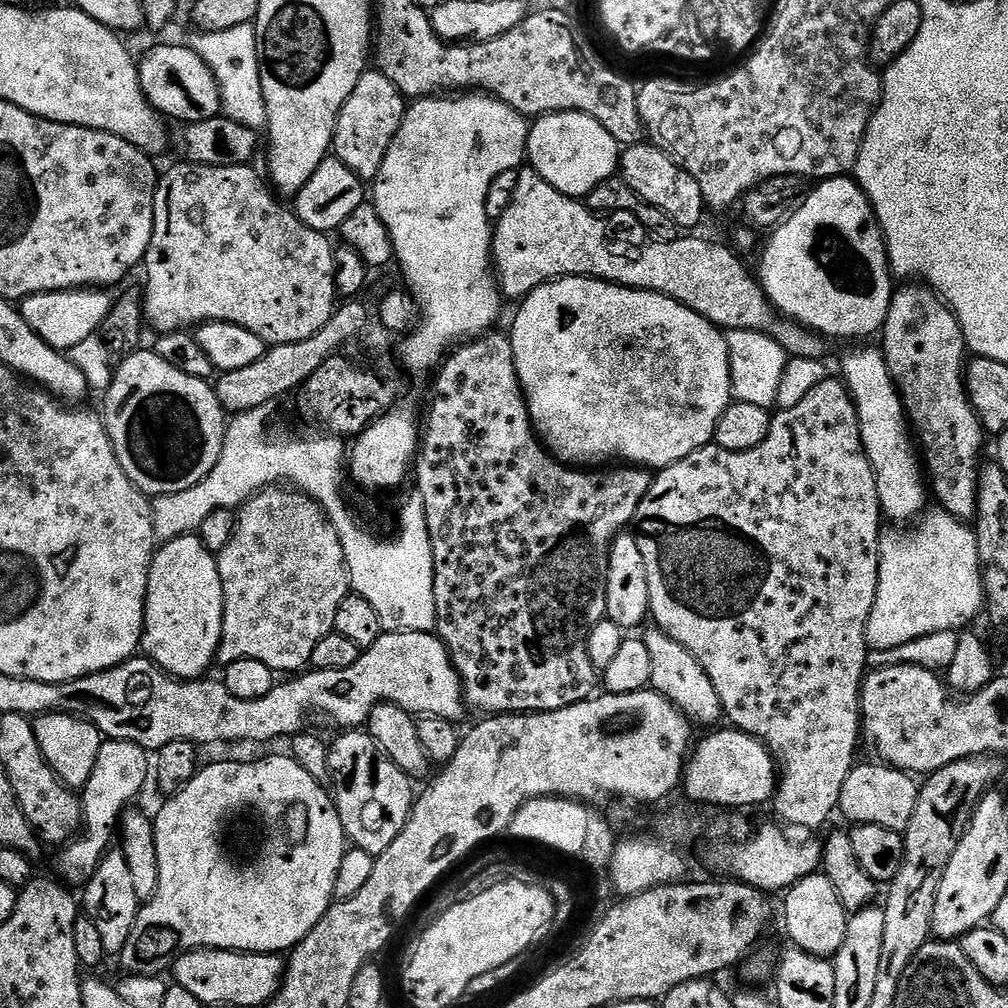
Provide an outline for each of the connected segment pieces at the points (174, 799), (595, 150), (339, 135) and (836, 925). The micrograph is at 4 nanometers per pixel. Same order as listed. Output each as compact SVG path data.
M284 754L284 756L268 756L265 760L252 760L249 764L207 764L208 763L205 763L203 767L197 771L195 778L193 778L182 791L169 795L167 799L165 799L168 801L161 806L160 813L155 813L154 823L156 826L156 845L158 846L158 890L154 894L154 898L147 901L147 903L141 907L140 913L136 915L134 930L130 930L130 938L126 938L126 946L118 953L118 960L120 960L121 966L124 967L123 971L125 973L134 976L158 976L167 973L180 955L184 952L192 952L196 948L225 948L231 952L287 953L304 941L306 934L310 934L310 930L314 930L314 926L318 926L320 919L328 913L329 908L331 908L334 903L336 894L334 882L338 878L338 866L342 866L342 858L346 851L346 837L342 822L338 818L336 804L331 798L329 789L325 787L321 781L310 778L310 774L306 774L306 770L302 770L302 766L298 766L298 762L294 762L291 755L288 754Z
M553 112L539 117L528 129L527 163L567 196L587 198L599 184L617 175L621 151L606 126L585 112Z
M366 70L358 78L358 86L350 93L350 98L338 114L338 122L332 139L335 159L341 160L358 178L365 182L375 181L382 170L382 162L398 134L404 121L406 98L379 70Z
M813 874L802 878L783 893L784 928L788 931L791 947L806 950L806 954L835 957L836 951L846 942L849 913L842 906L838 893L830 878L823 874Z

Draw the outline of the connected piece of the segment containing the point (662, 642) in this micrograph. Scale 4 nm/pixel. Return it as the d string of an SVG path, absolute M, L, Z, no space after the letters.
M655 626L649 628L649 632L643 633L642 638L646 642L646 650L650 650L651 691L665 696L683 716L692 721L693 725L719 725L719 720L722 720L722 709L718 690L714 690L714 682L710 682L710 674L702 670L698 658L694 658L694 654L690 654L686 646L674 642L674 638L670 638Z

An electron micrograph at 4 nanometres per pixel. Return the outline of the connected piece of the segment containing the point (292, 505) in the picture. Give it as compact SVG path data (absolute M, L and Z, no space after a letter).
M269 486L265 488L264 491L250 497L239 509L234 534L230 542L226 542L226 546L216 556L216 565L218 574L222 578L222 590L224 591L224 625L216 660L221 665L226 665L230 662L238 662L238 658L254 658L254 662L263 662L277 674L283 674L283 672L288 672L284 674L296 674L307 669L312 663L314 646L318 646L318 642L322 642L322 638L326 638L326 634L334 630L334 614L338 614L338 606L342 606L342 598L350 594L346 554L342 550L342 542L339 534L336 533L336 527L328 519L324 509L311 496L306 496L303 492L295 491L291 487Z

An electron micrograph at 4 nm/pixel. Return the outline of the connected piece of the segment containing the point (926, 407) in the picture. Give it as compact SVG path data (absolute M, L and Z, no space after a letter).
M908 282L900 287L893 291L890 310L886 314L886 322L882 329L882 337L884 336L882 351L892 375L892 382L904 402L904 411L908 414L911 431L918 437L922 460L930 477L930 492L931 495L932 492L936 495L935 503L954 518L968 522L976 514L978 478L982 467L980 455L984 452L986 433L980 424L976 409L972 407L968 387L964 385L966 371L964 331L960 329L960 323L952 309L931 288L920 282Z

